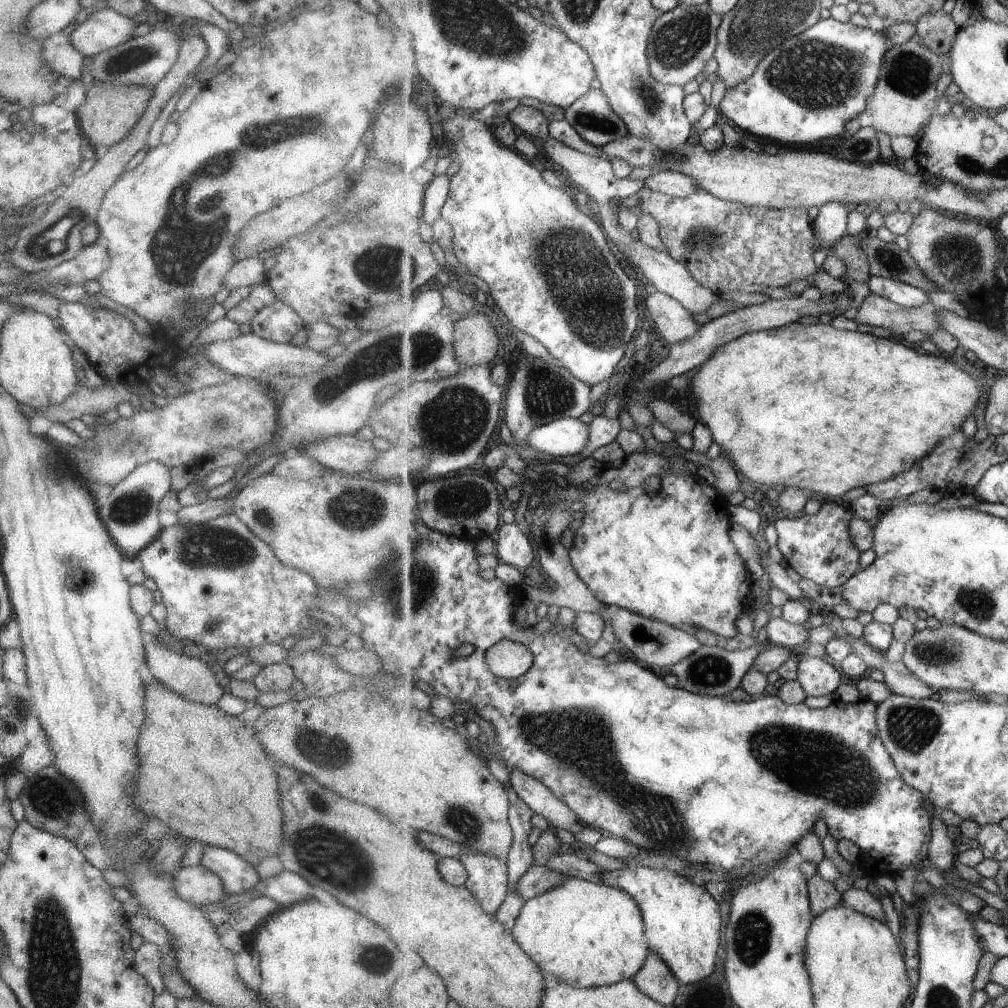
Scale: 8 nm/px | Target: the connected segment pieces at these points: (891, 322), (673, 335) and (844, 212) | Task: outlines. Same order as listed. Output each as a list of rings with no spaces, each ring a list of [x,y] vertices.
[[[872,292],[872,296],[857,310],[855,320],[861,324],[887,328],[896,335],[911,330],[929,334],[940,327],[938,310],[930,302],[920,307],[904,307]]]
[[[657,291],[648,295],[645,304],[656,330],[672,345],[695,336],[700,326],[703,326],[693,318],[690,310],[667,293]]]
[[[831,201],[820,208],[820,215],[815,219],[815,244],[818,250],[828,250],[827,256],[833,255],[836,245],[848,234],[848,216],[852,206],[838,201]]]

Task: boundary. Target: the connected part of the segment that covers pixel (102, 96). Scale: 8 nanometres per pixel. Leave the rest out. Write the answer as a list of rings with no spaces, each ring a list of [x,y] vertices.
[[[92,84],[87,89],[85,100],[77,108],[75,116],[82,137],[87,138],[93,148],[104,146],[107,149],[129,134],[135,122],[141,118],[152,91],[152,87],[133,84]]]

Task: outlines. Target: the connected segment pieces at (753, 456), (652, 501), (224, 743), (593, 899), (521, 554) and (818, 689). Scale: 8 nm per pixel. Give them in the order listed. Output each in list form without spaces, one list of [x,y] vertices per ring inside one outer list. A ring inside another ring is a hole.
[[[791,323],[785,325],[784,327],[764,330],[764,331],[753,331],[752,333],[746,334],[745,336],[739,337],[738,339],[732,340],[727,344],[724,344],[720,349],[717,349],[713,356],[709,358],[709,360],[697,370],[692,383],[689,386],[689,390],[691,390],[690,394],[693,394],[697,400],[699,400],[699,412],[701,414],[697,414],[698,418],[701,418],[711,430],[713,430],[713,440],[719,442],[719,446],[723,448],[724,453],[734,462],[736,469],[745,474],[749,480],[756,482],[757,484],[763,486],[772,486],[772,487],[791,487],[797,486],[797,488],[807,488],[807,490],[811,490],[817,494],[818,497],[825,497],[826,499],[831,499],[833,501],[839,501],[849,490],[853,490],[853,488],[857,488],[857,486],[863,486],[865,488],[870,485],[874,485],[875,483],[882,483],[883,481],[888,481],[894,479],[897,475],[901,475],[905,471],[912,469],[915,464],[919,461],[925,460],[926,456],[930,451],[933,451],[935,447],[938,446],[942,440],[947,439],[951,435],[954,435],[955,432],[959,431],[963,428],[963,424],[971,418],[971,416],[975,416],[975,410],[977,410],[977,404],[979,404],[979,398],[983,396],[984,388],[981,387],[981,382],[971,374],[971,372],[967,372],[965,368],[961,368],[961,366],[957,366],[957,364],[951,362],[951,359],[948,358],[947,355],[937,355],[926,353],[916,345],[907,345],[902,344],[901,342],[895,341],[891,338],[884,339],[870,333],[859,333],[856,331],[848,331],[833,328],[831,324],[810,324],[804,326],[800,323]]]
[[[651,452],[633,453],[625,457],[624,462],[619,467],[612,467],[611,470],[603,472],[604,484],[599,487],[599,490],[592,491],[584,496],[581,501],[585,504],[581,508],[583,517],[576,523],[574,528],[575,540],[570,550],[570,557],[577,571],[577,574],[581,577],[581,580],[587,584],[587,586],[595,593],[595,596],[605,605],[612,605],[621,607],[635,614],[647,617],[648,619],[655,619],[656,621],[663,621],[669,623],[671,626],[681,628],[686,625],[691,627],[702,628],[719,636],[734,639],[739,634],[737,630],[737,620],[741,618],[743,612],[747,612],[751,603],[754,600],[754,595],[751,592],[751,586],[753,586],[753,576],[749,572],[749,568],[746,565],[744,558],[740,555],[736,544],[731,536],[731,530],[733,530],[733,524],[729,520],[729,502],[725,500],[725,497],[714,487],[706,481],[703,481],[697,475],[694,476],[680,476],[675,472],[667,472],[665,470],[665,462],[661,456],[656,456]],[[651,476],[658,476],[661,478],[661,489],[654,494],[649,494],[645,490],[645,484]],[[611,480],[617,480],[617,482],[623,482],[626,489],[622,492],[617,492],[609,486]]]
[[[156,681],[149,682],[149,684],[144,686],[144,690],[147,690],[145,692],[145,700],[143,700],[145,722],[143,722],[143,728],[139,730],[139,744],[137,744],[137,748],[139,748],[139,780],[135,782],[135,800],[139,800],[139,808],[142,814],[151,819],[159,818],[171,831],[175,831],[191,841],[232,850],[253,868],[262,858],[277,856],[284,839],[282,829],[283,813],[278,805],[277,779],[266,754],[254,736],[254,730],[251,725],[246,725],[238,716],[226,715],[216,705],[202,705],[201,703],[194,703],[177,696]]]
[[[578,877],[523,902],[511,932],[523,950],[557,981],[574,987],[633,981],[650,955],[638,901],[623,889]]]
[[[502,523],[497,530],[494,553],[499,562],[509,564],[520,571],[530,571],[531,562],[537,558],[530,535],[525,536],[515,523]]]
[[[826,656],[800,657],[798,681],[809,696],[834,696],[841,683],[847,681],[845,674],[831,663]]]

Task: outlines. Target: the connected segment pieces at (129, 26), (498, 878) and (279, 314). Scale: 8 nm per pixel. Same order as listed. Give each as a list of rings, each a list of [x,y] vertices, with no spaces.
[[[111,9],[95,11],[69,32],[69,44],[84,56],[109,50],[129,38],[139,24]]]
[[[469,852],[459,856],[468,872],[466,887],[470,889],[488,915],[497,914],[509,890],[509,869],[503,859],[483,853]]]
[[[277,300],[262,308],[248,323],[251,333],[274,343],[289,342],[303,326],[295,311]]]

